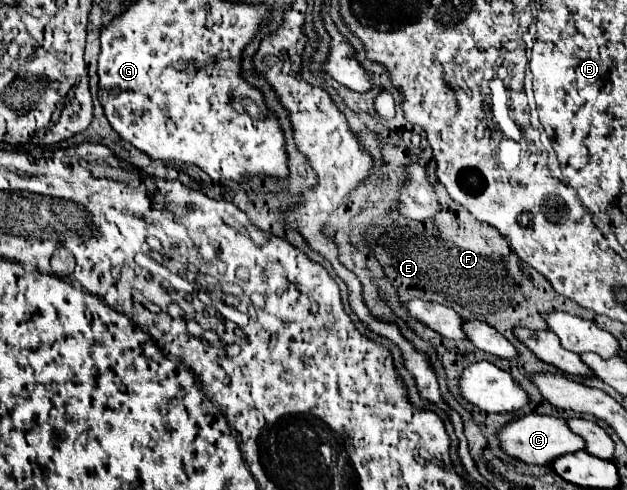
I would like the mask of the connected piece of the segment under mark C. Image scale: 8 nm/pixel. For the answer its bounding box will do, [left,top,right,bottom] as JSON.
[496,413,584,465]

